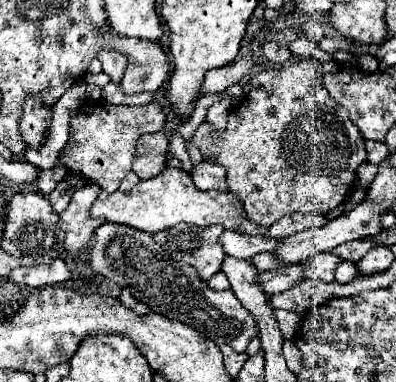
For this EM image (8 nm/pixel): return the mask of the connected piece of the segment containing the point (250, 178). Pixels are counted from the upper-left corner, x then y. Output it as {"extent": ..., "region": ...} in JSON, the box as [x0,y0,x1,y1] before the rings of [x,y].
{"extent":[189,58,367,228],"region":[[[313,58],[259,72],[251,80],[251,98],[247,96],[241,104],[231,108],[233,112],[227,118],[225,130],[215,130],[207,120],[203,120],[189,140],[191,146],[201,150],[205,160],[217,162],[227,170],[229,192],[237,196],[251,222],[269,228],[285,214],[331,212],[355,186],[357,166],[367,160],[365,140],[359,128],[349,120],[345,108],[339,106],[323,88],[321,78],[321,64]]]}

